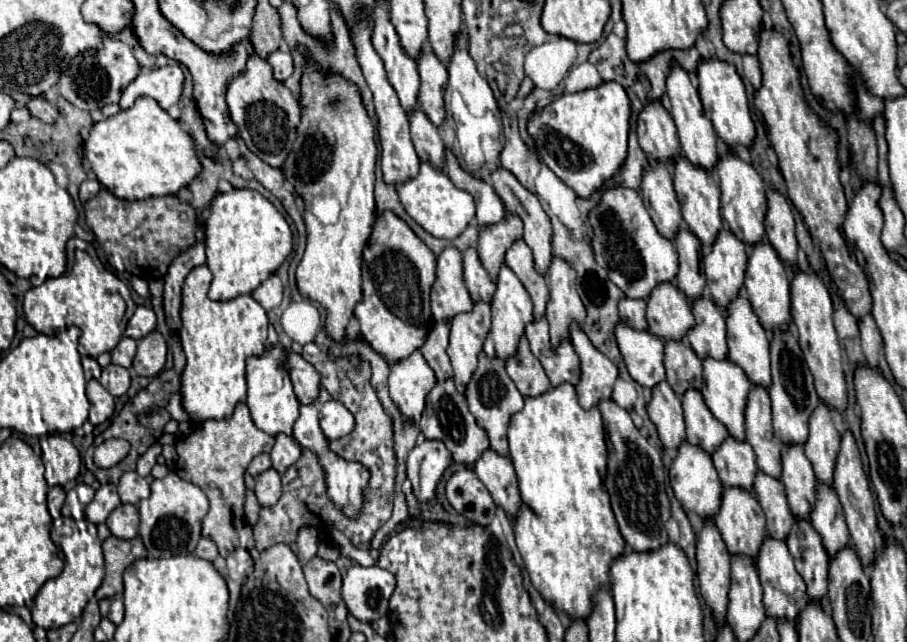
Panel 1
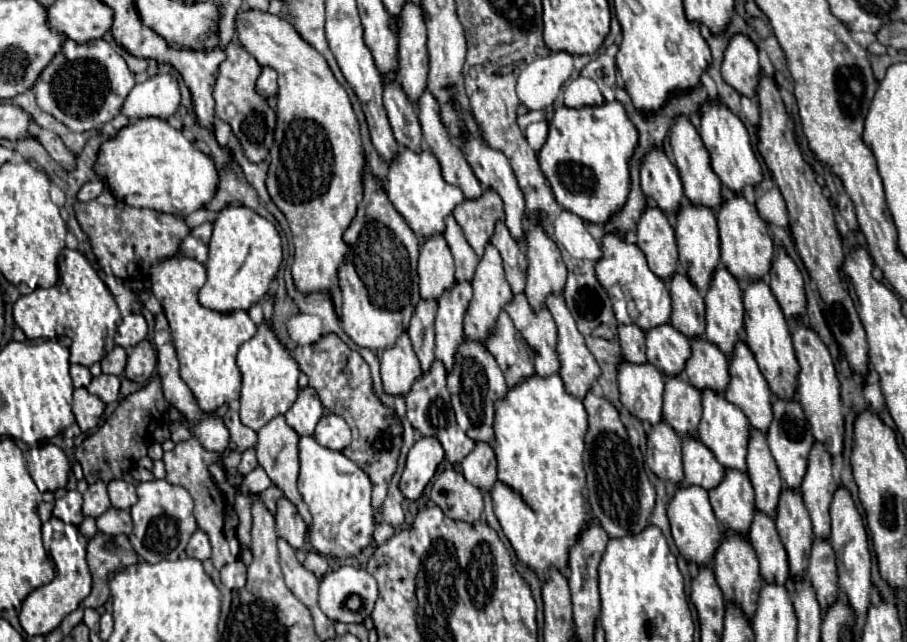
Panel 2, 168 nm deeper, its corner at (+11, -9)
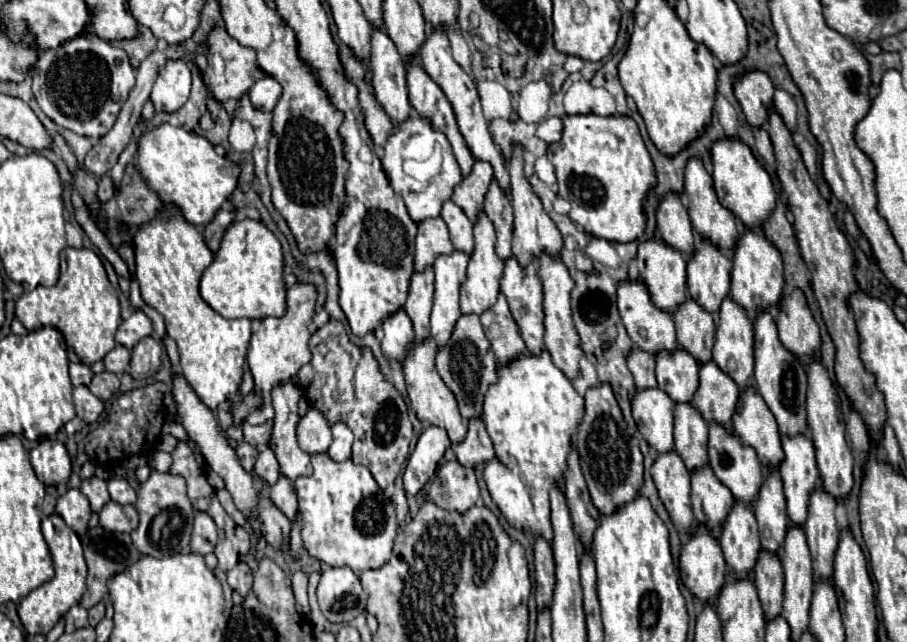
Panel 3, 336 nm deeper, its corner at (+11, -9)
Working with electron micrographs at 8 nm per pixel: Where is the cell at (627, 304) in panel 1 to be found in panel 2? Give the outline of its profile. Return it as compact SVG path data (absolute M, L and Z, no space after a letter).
M622 324L618 328L624 360L632 364L646 364L646 336L638 326Z

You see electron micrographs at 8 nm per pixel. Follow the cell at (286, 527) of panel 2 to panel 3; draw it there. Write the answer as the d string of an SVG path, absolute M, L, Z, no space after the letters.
M280 476L280 480L270 488L270 500L274 502L274 506L278 506L278 510L282 510L282 514L286 514L286 518L292 522L298 514L298 500L296 500L296 492L294 492L294 482Z

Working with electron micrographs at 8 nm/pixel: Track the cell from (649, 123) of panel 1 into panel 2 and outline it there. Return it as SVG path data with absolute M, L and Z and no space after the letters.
M650 150L646 154L640 170L640 182L648 202L658 206L666 216L676 216L684 190L678 170L662 150Z

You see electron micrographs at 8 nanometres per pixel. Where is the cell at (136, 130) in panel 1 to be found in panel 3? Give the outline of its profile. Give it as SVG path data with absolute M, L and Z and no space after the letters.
M164 122L154 130L146 130L140 136L134 168L164 204L174 204L182 216L198 228L214 218L216 210L234 192L240 174L238 166L228 158L218 156L204 136L186 132L182 126L174 126L170 122Z

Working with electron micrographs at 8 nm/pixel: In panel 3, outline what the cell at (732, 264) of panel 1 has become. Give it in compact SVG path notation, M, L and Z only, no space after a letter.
M730 296L722 300L722 306L718 310L718 324L716 324L716 338L714 338L714 350L712 350L712 360L732 376L732 380L740 386L746 388L750 386L750 378L754 372L754 332L752 332L752 322L746 310L738 306Z

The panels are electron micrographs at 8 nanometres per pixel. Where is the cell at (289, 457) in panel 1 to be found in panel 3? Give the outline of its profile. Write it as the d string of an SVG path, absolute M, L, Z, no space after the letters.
M296 378L272 390L272 404L276 416L268 444L276 454L276 460L280 464L280 474L290 480L312 474L313 470L310 456L304 450L300 450L296 442L296 424L300 420L298 398L300 398L300 386Z

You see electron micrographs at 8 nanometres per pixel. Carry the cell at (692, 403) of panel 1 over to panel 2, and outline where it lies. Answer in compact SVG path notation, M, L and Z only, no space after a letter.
M682 440L682 460L686 486L700 486L704 490L712 490L724 478L724 470L722 466L718 466L714 454L710 454L710 450L706 450L706 446L702 446L702 442L698 440Z

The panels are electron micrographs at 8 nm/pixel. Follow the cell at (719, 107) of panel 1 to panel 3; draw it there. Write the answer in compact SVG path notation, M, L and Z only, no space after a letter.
M720 138L712 144L712 178L718 192L718 200L736 214L746 228L752 228L756 222L764 222L774 210L776 194L768 172L754 158L752 150L740 138Z

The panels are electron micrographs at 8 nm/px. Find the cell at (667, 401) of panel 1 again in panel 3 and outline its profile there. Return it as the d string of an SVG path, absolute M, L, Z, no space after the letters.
M670 450L670 454L658 454L650 472L674 526L690 534L694 526L690 508L690 470L680 454L676 450Z

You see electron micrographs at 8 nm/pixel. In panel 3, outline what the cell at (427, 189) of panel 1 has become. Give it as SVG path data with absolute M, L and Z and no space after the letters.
M408 118L394 126L394 134L388 138L382 156L382 168L396 194L404 198L410 218L418 224L428 218L438 218L446 200L452 198L454 186L462 182L460 168L452 156L452 148L442 132L432 130L424 118Z

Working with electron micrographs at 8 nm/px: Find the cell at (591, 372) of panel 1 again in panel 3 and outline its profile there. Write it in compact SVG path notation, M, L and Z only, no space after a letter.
M546 254L540 256L540 278L542 278L542 286L544 286L544 314L546 314L544 344L546 344L546 350L550 352L554 366L558 366L570 380L576 380L580 376L578 360L584 358L584 350L580 346L578 332L574 330L572 310L570 310L570 292L574 288L574 282L572 282L566 266L560 262L560 258L550 258Z

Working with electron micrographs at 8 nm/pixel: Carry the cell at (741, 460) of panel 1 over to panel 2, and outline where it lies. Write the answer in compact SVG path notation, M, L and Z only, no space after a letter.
M726 470L720 486L710 490L710 504L724 530L746 536L754 520L754 490L746 474Z

